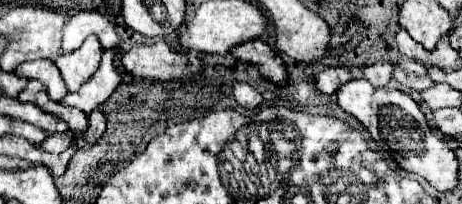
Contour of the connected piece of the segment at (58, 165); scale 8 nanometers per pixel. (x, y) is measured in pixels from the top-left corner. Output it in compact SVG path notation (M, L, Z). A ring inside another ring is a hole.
M36 148L36 152L38 152L38 158L36 158L38 164L44 164L52 174L64 174L64 170L66 170L66 166L68 166L68 162L76 150L68 148L66 152L62 152L58 156L50 154L50 152L42 152L40 148Z

